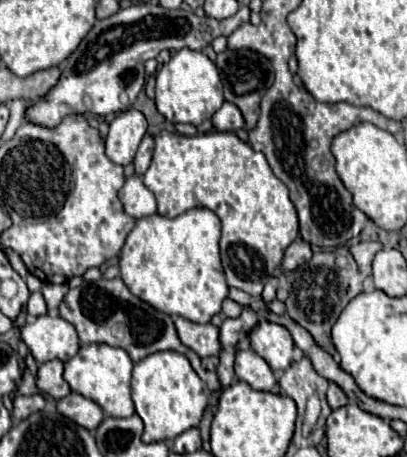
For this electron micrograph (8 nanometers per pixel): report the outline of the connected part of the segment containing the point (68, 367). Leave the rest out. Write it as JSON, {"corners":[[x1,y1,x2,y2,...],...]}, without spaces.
{"corners":[[82,345,76,357,72,357,64,365,64,379,68,381,70,389,98,403,102,411,110,417,134,415,130,377,132,377,132,359,124,349,110,345]]}

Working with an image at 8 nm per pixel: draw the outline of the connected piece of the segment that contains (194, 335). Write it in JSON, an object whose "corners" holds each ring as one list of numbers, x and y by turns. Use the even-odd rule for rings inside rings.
{"corners":[[176,317,176,331,180,341,190,347,192,351,196,351,200,357,208,357,208,355,218,355,220,351,220,339,218,339,218,327,206,323,192,323,184,317]]}

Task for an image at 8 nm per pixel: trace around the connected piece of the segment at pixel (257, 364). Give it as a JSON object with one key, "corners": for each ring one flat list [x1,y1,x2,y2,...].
{"corners":[[252,349,236,351,234,373,238,379,246,381,256,391,274,391,278,383,268,363,260,355,256,355]]}

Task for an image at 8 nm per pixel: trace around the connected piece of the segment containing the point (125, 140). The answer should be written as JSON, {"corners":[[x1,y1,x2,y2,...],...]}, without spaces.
{"corners":[[130,109,130,111,118,113,110,123,110,131,106,137,106,155,114,163,126,167,128,163,132,163,136,149,142,137,146,135,146,129,148,129,148,123,140,111]]}

